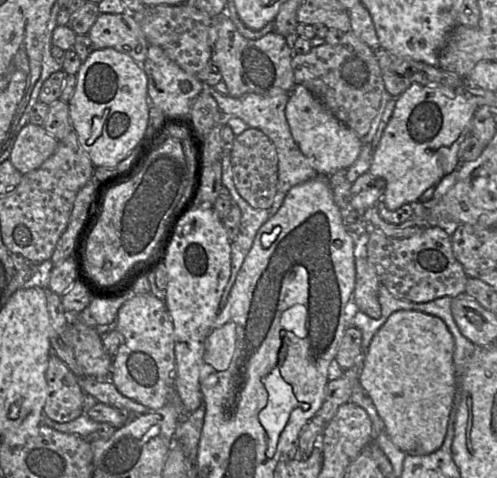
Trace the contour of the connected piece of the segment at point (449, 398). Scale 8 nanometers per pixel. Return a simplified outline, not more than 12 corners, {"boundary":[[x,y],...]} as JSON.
{"boundary":[[419,311],[388,317],[360,385],[406,454],[444,441],[453,336]]}

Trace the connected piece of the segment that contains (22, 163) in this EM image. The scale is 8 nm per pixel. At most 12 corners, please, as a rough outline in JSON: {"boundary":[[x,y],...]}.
{"boundary":[[28,122],[9,159],[22,174],[39,168],[58,140]]}

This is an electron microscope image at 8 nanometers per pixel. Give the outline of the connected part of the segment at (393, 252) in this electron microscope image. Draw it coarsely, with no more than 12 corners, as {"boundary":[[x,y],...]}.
{"boundary":[[370,229],[366,253],[380,284],[423,303],[465,293],[450,236]]}

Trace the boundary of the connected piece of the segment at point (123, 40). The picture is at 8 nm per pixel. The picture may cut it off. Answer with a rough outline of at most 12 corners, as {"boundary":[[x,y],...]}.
{"boundary":[[131,12],[100,13],[88,35],[139,64],[148,41]]}

